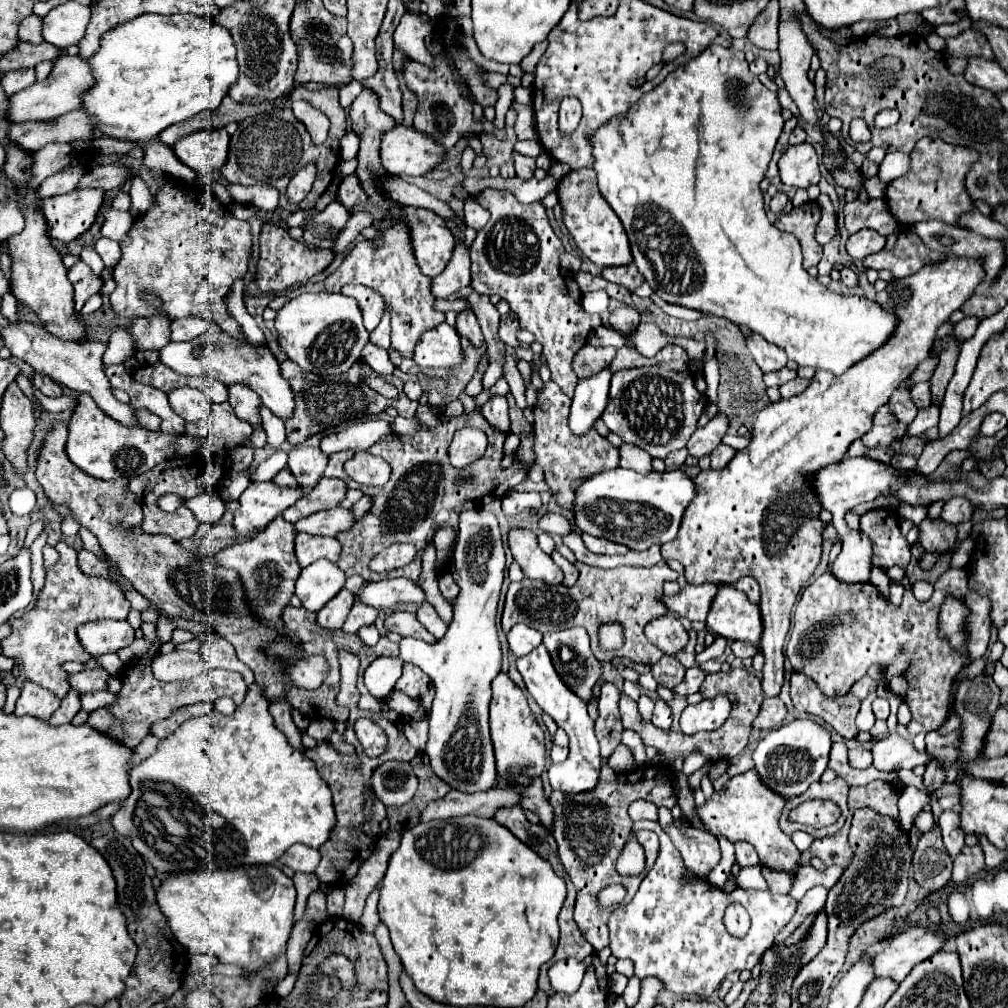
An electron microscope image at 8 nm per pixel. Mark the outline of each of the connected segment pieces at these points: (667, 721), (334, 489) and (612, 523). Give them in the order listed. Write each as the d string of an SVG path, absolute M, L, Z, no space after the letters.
M657 700L651 722L653 722L657 728L661 728L661 730L669 730L669 728L671 728L671 720L673 720L673 716L671 716L669 706L667 706L663 700Z
M323 478L317 482L311 490L307 490L307 498L301 498L301 502L295 502L295 506L289 506L283 512L283 518L291 524L295 524L299 518L315 514L319 510L335 508L343 496L345 496L345 482L337 478Z
M618 467L587 478L575 496L573 524L595 538L607 538L623 544L629 550L647 550L653 544L671 542L677 536L681 518L691 498L695 484L681 470L671 472L637 473Z

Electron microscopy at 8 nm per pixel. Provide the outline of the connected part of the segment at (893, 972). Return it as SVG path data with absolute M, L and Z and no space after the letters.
M913 926L907 932L891 938L885 950L873 956L871 964L875 978L891 978L899 984L915 964L931 958L943 948L945 938L937 930Z

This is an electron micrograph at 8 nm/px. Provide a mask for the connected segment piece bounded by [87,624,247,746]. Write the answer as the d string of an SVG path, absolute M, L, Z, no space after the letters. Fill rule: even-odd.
M141 624L141 630L145 634L145 640L151 642L151 654L143 654L143 658L137 658L137 662L125 664L125 668L119 676L123 686L117 692L117 700L107 708L99 708L99 710L93 710L89 714L87 724L91 728L127 744L127 746L137 746L149 734L151 726L157 720L171 716L171 712L181 708L181 706L189 706L189 704L197 704L197 702L215 702L217 698L223 698L223 696L229 696L231 700L235 700L235 704L243 702L243 698L247 694L247 684L239 672L209 670L209 672L197 676L195 680L171 682L171 684L155 680L155 676L151 672L151 658L155 658L155 654L159 654L159 648L163 642L159 642L159 636L155 634L153 624ZM101 714L107 716L105 722L99 718Z

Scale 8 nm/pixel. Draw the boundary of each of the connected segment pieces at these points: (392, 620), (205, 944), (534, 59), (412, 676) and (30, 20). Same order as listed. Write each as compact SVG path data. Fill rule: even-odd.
M409 612L389 614L389 618L385 620L385 628L389 632L397 632L401 636L413 636L413 638L419 638L419 640L425 640L425 642L437 642L435 636L431 636L425 630L425 626L417 620L417 616L409 614Z
M261 864L249 868L217 868L203 871L193 870L169 875L155 892L159 910L165 914L173 936L191 954L211 954L223 964L237 964L245 968L245 976L257 972L267 962L285 954L289 934L293 930L293 906L295 906L295 886L277 866Z
M541 42L541 44L535 46L535 50L531 50L531 54L521 62L521 66L523 66L525 72L531 72L531 70L537 66L537 62L539 62L539 58L543 56L545 48L547 48L547 42Z
M403 662L403 676L395 684L397 690L403 690L409 698L417 700L421 708L427 712L431 706L431 700L435 696L435 686L427 674L423 674L415 664Z
M29 14L19 26L19 40L33 42L33 44L43 42L41 28L43 28L43 18L39 18L37 14Z

